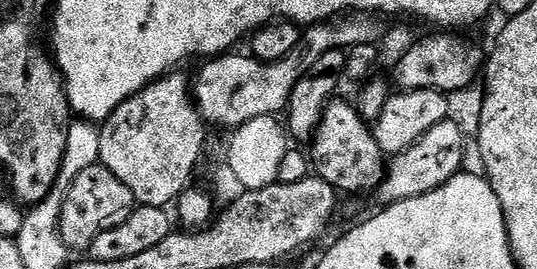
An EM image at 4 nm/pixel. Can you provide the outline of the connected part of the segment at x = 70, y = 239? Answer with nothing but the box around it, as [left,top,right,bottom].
[59,164,138,251]

